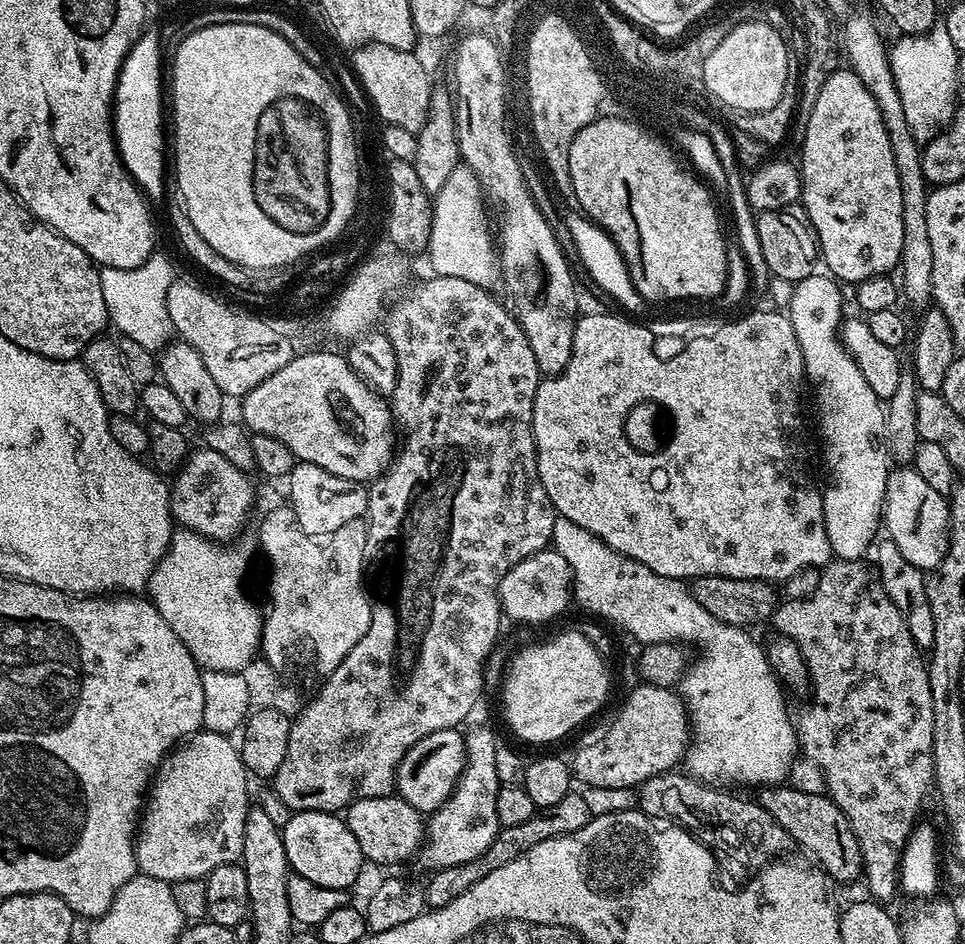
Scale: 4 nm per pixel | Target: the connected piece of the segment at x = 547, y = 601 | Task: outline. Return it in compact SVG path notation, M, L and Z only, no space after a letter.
M555 550L535 552L530 558L513 564L504 576L500 577L500 607L503 615L520 624L544 624L555 616L560 616L574 600L572 571Z

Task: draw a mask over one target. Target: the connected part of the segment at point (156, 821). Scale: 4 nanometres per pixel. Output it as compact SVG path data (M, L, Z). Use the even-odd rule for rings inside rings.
M201 730L172 749L160 763L146 796L146 807L136 833L136 866L150 878L174 885L183 880L203 880L218 866L236 864L242 854L250 773L245 768L240 749L228 736Z

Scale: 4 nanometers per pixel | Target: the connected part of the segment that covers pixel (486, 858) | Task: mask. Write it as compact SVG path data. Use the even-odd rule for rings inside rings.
M573 790L566 794L566 798L554 802L554 806L546 806L537 810L526 822L509 828L501 827L494 842L490 842L490 846L481 856L470 862L462 862L458 866L435 869L429 875L432 877L424 884L425 905L429 909L450 906L450 902L454 898L458 898L458 894L466 894L466 890L470 890L470 886L474 886L474 882L486 878L486 874L500 869L501 866L506 866L506 862L514 862L514 858L526 854L534 846L538 846L538 842L546 842L550 838L559 836L572 836L574 830L582 830L582 826L586 826L586 822L590 822L592 817L590 806L586 806L586 798L579 791Z

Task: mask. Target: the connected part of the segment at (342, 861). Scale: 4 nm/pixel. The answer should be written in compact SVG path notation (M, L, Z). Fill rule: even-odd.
M292 812L289 817L282 824L289 869L295 875L310 878L310 882L318 882L318 886L351 889L366 861L347 823L331 812Z

